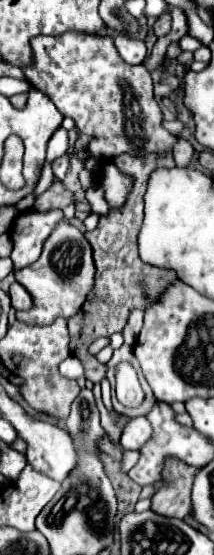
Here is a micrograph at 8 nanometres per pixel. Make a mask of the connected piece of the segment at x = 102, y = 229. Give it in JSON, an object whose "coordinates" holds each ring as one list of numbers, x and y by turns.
{"coordinates":[[166,153,162,157,148,155,148,157,132,157,132,155,120,155,114,159,116,167,130,175,134,185,128,193,128,199,122,207,110,209,106,215,100,215,100,223,94,231,86,233,88,243,94,251,94,263,96,263,96,299,92,303,84,303,82,309,68,319,70,329,70,351,72,355,86,361,86,349,98,339,98,337,110,337,112,333,118,333,124,329,132,309,148,309,152,303,156,303,162,293,178,281,176,273,172,269,154,267,150,263,144,263,138,255,138,231,142,227,142,195,148,183,150,173,156,169,170,169,174,167,172,153]]}

